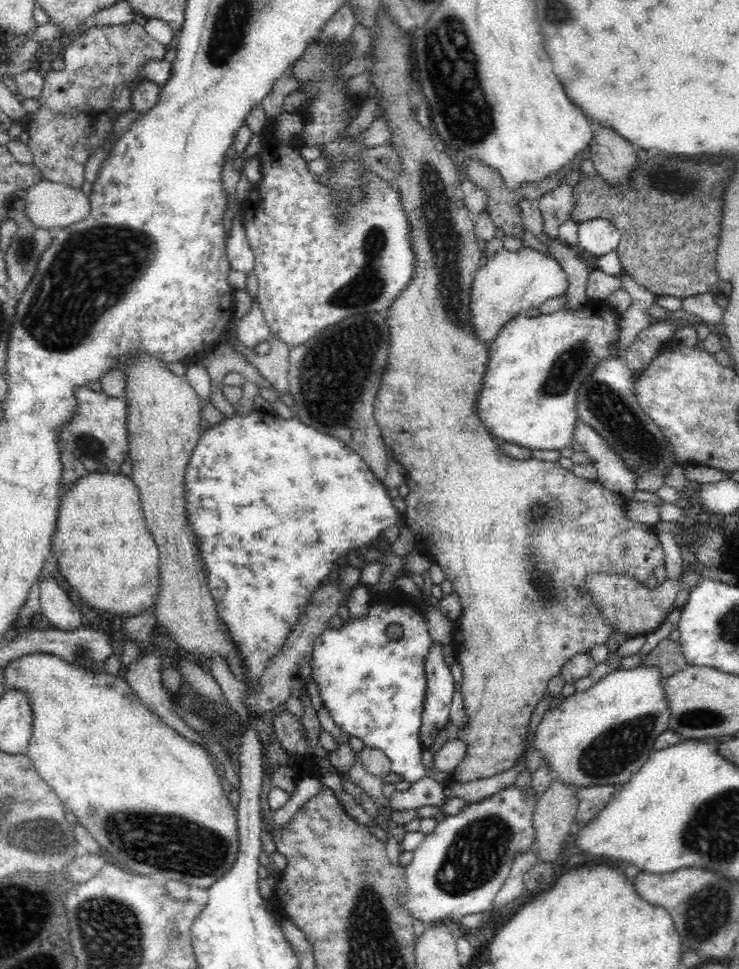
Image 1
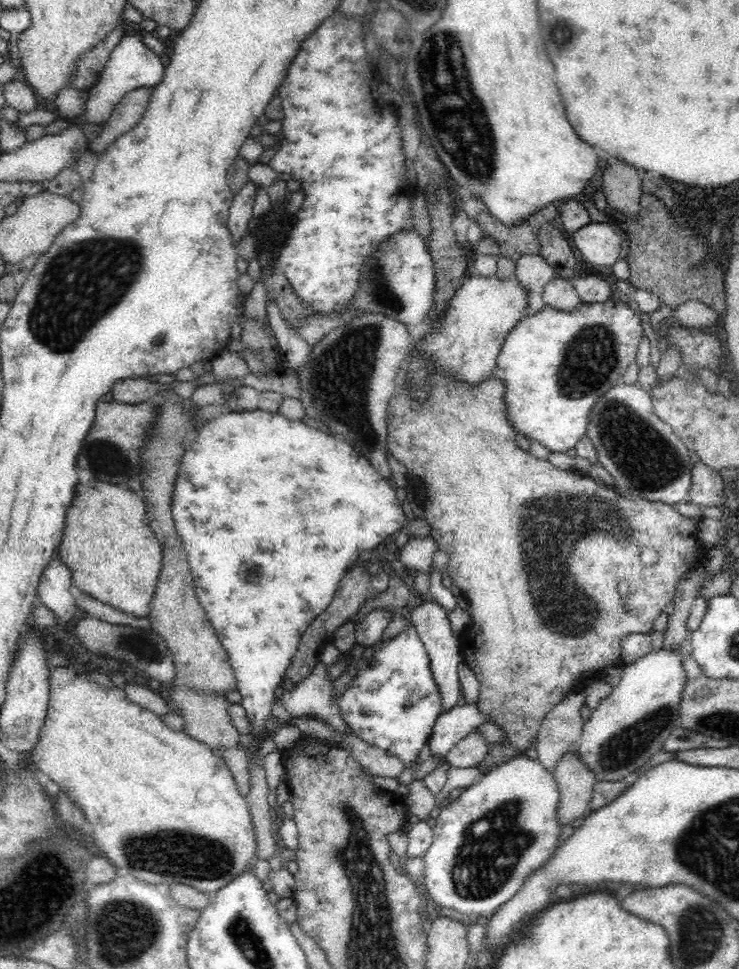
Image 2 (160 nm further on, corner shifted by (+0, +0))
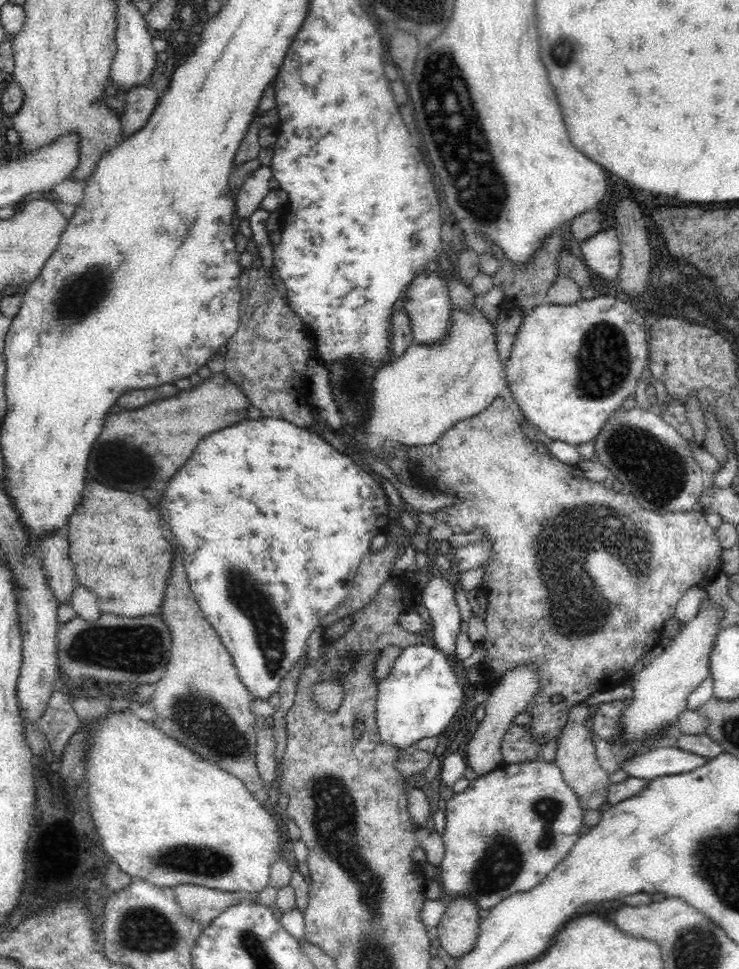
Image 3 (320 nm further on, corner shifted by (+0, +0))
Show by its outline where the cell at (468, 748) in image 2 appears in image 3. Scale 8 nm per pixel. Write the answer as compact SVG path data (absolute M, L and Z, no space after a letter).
M520 664L500 676L500 682L491 686L487 701L484 703L485 716L476 731L463 746L466 764L478 776L486 776L502 766L501 742L507 730L513 725L514 718L527 711L529 702L537 695L541 684L541 672L535 664Z

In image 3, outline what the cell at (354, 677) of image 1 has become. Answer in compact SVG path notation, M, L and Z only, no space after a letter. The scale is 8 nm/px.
M425 645L406 647L395 661L389 676L376 685L378 696L375 702L375 717L379 738L398 749L415 747L418 740L440 736L452 724L456 714L460 714L458 711L464 702L464 689L452 669L450 658L443 651Z

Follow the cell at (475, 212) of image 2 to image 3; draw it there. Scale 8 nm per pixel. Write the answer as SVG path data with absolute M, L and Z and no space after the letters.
M560 229L554 231L543 244L543 247L531 258L531 261L520 269L518 265L514 265L498 245L486 241L482 235L466 234L465 236L466 248L476 251L476 256L480 256L486 252L494 255L498 259L498 270L491 276L493 287L502 289L504 299L500 305L500 312L502 310L518 310L522 312L522 317L525 317L536 306L542 306L548 301L548 292L554 286L554 282L560 276L557 267L559 256L562 251L562 236L560 236Z

